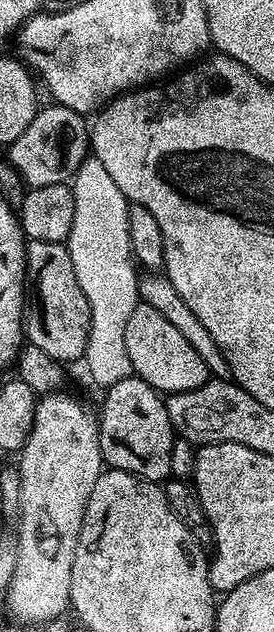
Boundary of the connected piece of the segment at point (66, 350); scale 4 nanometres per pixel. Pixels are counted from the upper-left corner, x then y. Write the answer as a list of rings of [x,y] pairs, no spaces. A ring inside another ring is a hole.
[[[29,241],[27,253],[30,258],[41,257],[41,266],[37,269],[37,297],[41,300],[41,318],[37,321],[37,330],[34,333],[32,330],[32,344],[38,345],[43,352],[51,355],[53,361],[80,362],[89,342],[91,307],[87,303],[87,295],[83,295],[83,287],[79,287],[69,246],[65,243]]]

